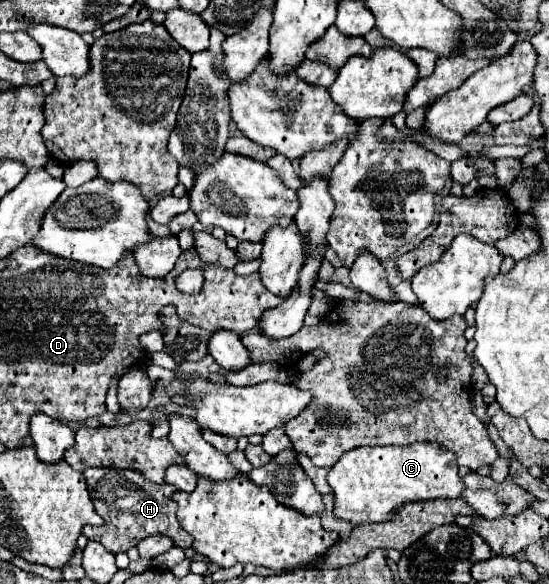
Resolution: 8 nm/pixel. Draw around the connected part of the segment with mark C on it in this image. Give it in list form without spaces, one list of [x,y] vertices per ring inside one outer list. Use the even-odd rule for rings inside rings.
[[[434,441],[412,445],[358,447],[344,453],[328,471],[328,485],[334,493],[334,513],[352,525],[390,519],[390,513],[406,501],[458,497],[464,481],[458,475],[454,451]]]

